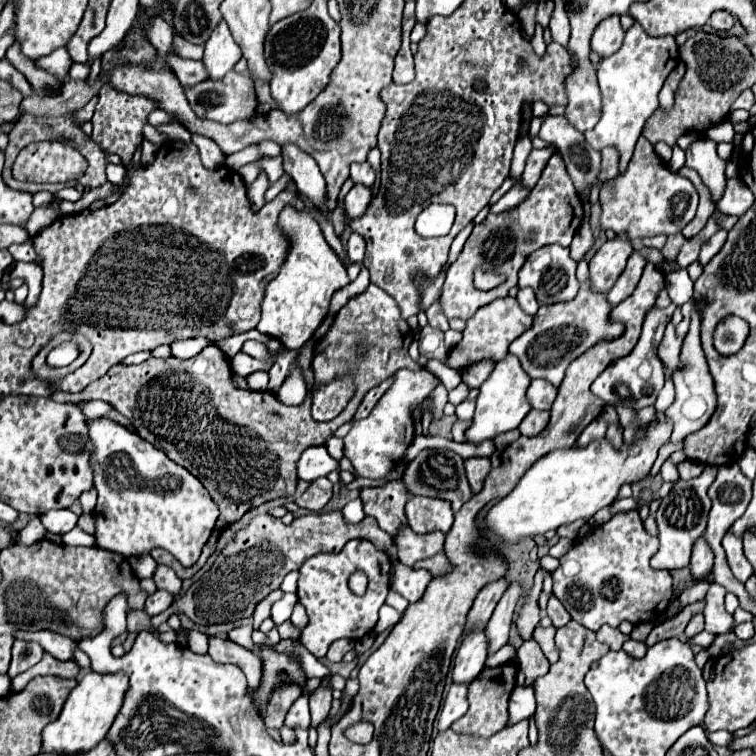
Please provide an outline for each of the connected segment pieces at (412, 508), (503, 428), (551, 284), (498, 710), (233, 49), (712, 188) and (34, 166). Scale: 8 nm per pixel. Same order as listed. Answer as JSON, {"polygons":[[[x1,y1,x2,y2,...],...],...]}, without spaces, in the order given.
{"polygons":[[[410,497,406,503,406,519,416,533,428,533,436,529,448,533,454,513,450,501,438,501,434,497]],[[506,355,502,361,498,361,492,375,480,385,480,395,476,399,476,413,474,413,472,425,464,433,466,441,478,445,500,433,516,429,530,411,530,403,526,399,528,385,530,385,530,377,522,371,518,357]],[[544,245,542,249,534,251,518,273,520,281,518,287,532,287,540,305,550,305,558,301,570,301,576,297,580,285,576,279,576,261,570,257,570,249,562,245]],[[504,663,495,668,484,667,480,675,468,685,470,709,462,719,454,721,452,731,486,739,486,737,492,737,494,733,498,733,500,729,504,729,506,721,508,721,508,699,510,699,512,687,516,685,516,673,518,673,518,667,510,665,510,663]],[[222,21,206,41,204,51,204,67,210,73,210,79,222,79,228,71,234,69,236,61,242,57,242,51,238,49,238,43,230,37,230,29,226,21]],[[700,139,686,149,686,165,694,169,704,187,710,191,710,199,716,205,726,189,726,165,736,159,720,159,716,151,716,143,710,139]],[[44,141,24,147,12,167,16,179,38,183,76,181,84,171,86,159,74,147,60,141]]]}

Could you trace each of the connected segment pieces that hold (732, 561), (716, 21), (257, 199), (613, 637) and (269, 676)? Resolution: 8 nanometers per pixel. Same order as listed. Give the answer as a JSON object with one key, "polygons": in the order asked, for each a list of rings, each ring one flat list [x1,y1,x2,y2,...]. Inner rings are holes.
{"polygons":[[[726,533,724,539,722,539,722,547,726,549,728,565,730,565,732,573,734,573,734,577,744,583,744,581,752,575,752,565,748,563,748,559,746,559,746,555,744,555,742,539,738,539,738,537,732,535,732,533]],[[714,11,714,15,710,17,710,25,716,29,716,31,726,31,734,25,734,17,726,11]],[[260,171,260,175,256,177,256,181,248,185,248,199,250,199,254,211,258,211,264,205,264,193,266,193,268,185,270,183,268,183,268,177,266,177,264,171]],[[604,625,600,631,596,631,596,638,600,639,602,643,610,645,610,649,613,651,622,649,624,641,628,639,624,633,620,633,620,629,610,627,610,625]],[[268,649,268,651,262,651,260,657,262,657,262,663,264,663,264,677,262,677,260,689,258,689,256,693,252,693,252,697,254,697,256,705,258,705,258,709,264,711,264,709,266,709,266,703,268,703,268,695,270,695,274,683,278,681,278,673,280,673,280,671,284,671,284,673,290,677,290,681,298,681,300,685,304,685,306,677,304,677,304,673,298,669,298,665,292,663,292,661,290,661,286,655,282,655,282,653,276,653,276,651,270,651,270,649]]]}

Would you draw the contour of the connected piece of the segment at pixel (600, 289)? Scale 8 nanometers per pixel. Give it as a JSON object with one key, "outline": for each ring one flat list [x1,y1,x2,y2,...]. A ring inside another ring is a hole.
{"outline":[[618,235,614,241,606,241,590,259,590,287,596,293,608,293,624,271,628,257,632,255,632,243,626,235]]}

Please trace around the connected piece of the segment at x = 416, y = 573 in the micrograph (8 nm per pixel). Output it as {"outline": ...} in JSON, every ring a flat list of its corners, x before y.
{"outline":[[392,561,390,589,406,597,410,603,416,603,424,595,430,581,432,581,432,575,426,569,412,569,402,565,400,561]]}

